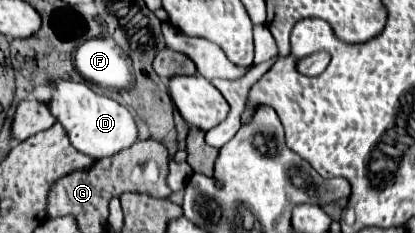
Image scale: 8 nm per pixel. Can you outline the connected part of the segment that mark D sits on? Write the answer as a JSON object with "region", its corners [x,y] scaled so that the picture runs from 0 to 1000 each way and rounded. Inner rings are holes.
{"region":[[[152,339],[128,348],[128,416],[113,433],[113,459],[123,494],[133,494],[133,511],[157,545],[171,622],[219,682],[267,674],[330,605],[330,536],[311,468],[253,408],[229,399],[205,356]]]}

